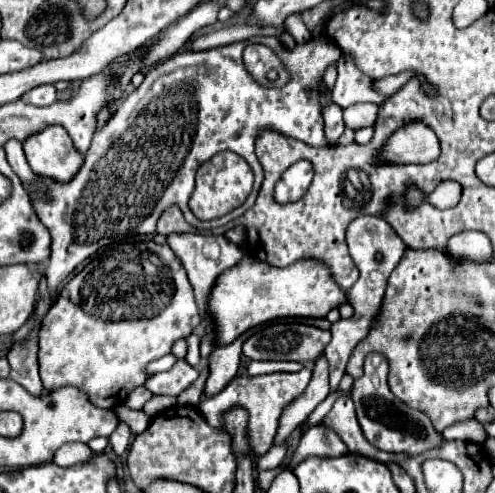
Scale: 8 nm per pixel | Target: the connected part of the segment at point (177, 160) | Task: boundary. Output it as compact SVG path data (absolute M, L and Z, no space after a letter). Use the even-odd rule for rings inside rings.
M251 37L209 51L177 51L173 57L149 67L143 83L117 105L109 123L95 133L91 149L75 177L69 183L59 183L37 175L37 179L45 183L45 191L37 187L29 191L31 205L53 239L47 267L49 297L53 297L59 283L97 249L111 245L123 235L155 233L157 217L173 203L179 205L187 223L199 231L221 227L243 215L255 203L263 183L263 167L253 149L255 139L245 139L245 131L249 137L255 137L259 129L273 127L307 145L325 147L319 83L327 67L337 67L339 57L341 49L337 49L337 43L329 37L313 37L293 49L285 49L279 37ZM247 43L271 47L289 71L291 81L285 87L259 85L241 59ZM219 151L241 155L255 173L255 185L245 205L221 219L201 221L189 209L193 177L201 163Z

